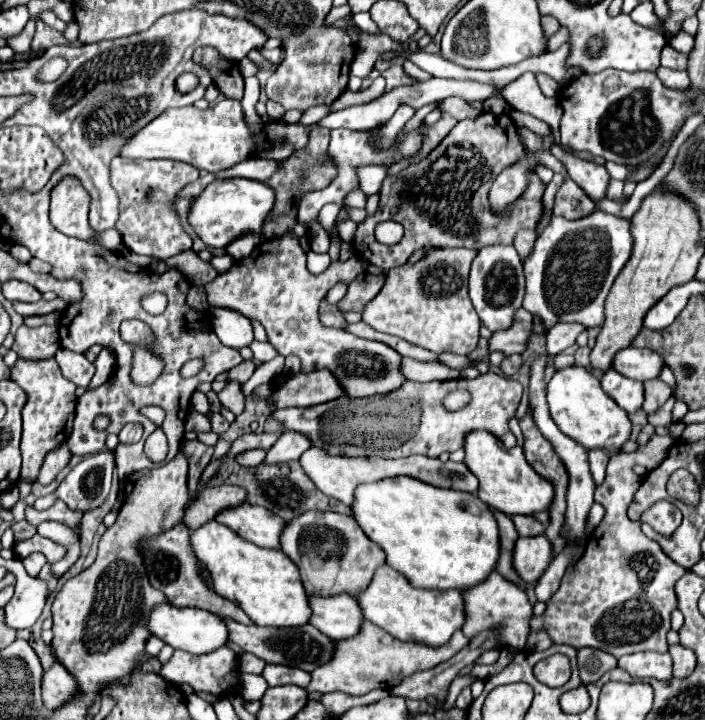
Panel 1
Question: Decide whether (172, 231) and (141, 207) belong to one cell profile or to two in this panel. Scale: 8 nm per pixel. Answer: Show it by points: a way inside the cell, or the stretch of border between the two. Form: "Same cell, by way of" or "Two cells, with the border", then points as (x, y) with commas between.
Same cell, by way of (169, 233)

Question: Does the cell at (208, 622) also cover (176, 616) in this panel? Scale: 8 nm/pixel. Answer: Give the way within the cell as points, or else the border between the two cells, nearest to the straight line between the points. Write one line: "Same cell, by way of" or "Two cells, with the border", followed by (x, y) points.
Same cell, by way of (195, 627)

